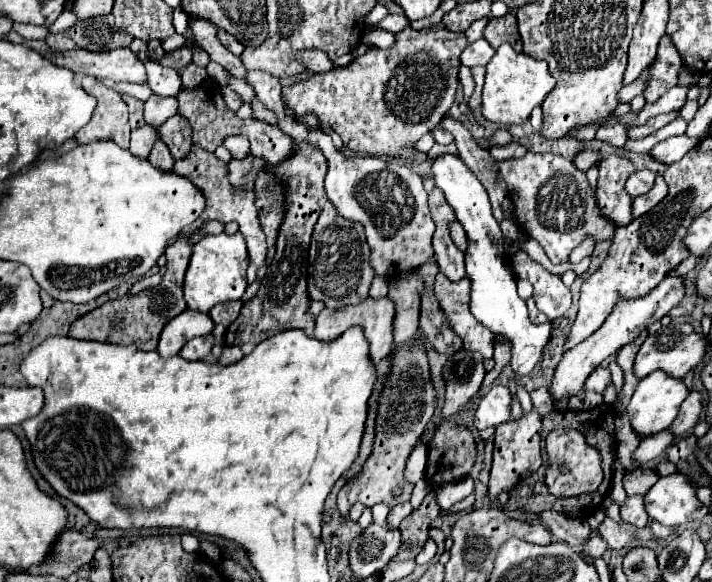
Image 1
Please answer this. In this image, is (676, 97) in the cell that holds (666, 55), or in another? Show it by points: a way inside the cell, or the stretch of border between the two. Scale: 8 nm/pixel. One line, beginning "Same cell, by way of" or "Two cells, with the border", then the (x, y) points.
Two cells, with the border (646, 103), (656, 102), (667, 90), (670, 90), (671, 88), (673, 88), (673, 86), (676, 86), (677, 84)

